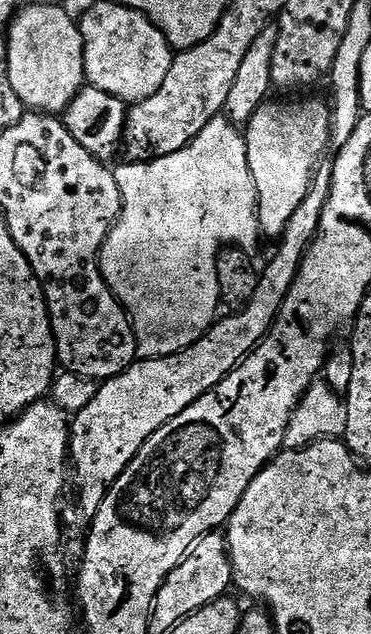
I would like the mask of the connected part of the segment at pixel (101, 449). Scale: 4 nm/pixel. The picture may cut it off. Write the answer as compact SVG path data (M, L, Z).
M330 165L319 166L315 171L308 197L304 197L304 201L300 201L300 209L292 213L292 221L288 221L277 244L278 252L271 257L267 267L261 268L252 301L248 301L237 313L223 314L206 334L180 353L159 359L139 358L124 373L105 380L99 386L96 397L92 397L92 401L88 401L88 405L73 416L70 425L72 483L78 486L78 507L86 517L93 517L100 509L110 487L120 473L128 469L136 453L144 449L148 437L152 437L156 429L168 425L172 417L184 413L188 405L220 385L220 381L238 368L265 339L278 320L280 309L300 273L306 250L318 236L320 219L330 197L333 172Z

